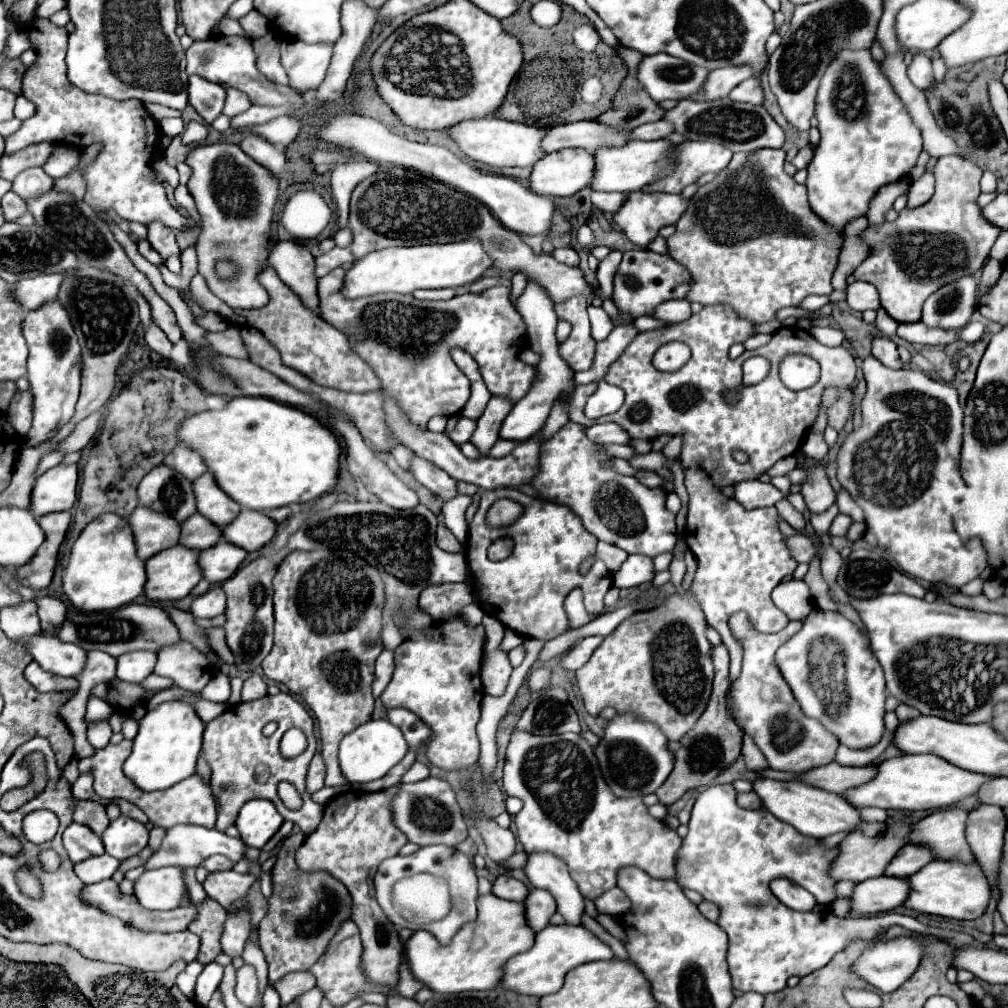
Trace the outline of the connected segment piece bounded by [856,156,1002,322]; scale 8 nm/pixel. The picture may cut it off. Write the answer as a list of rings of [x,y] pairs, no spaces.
[[[960,156],[936,162],[936,192],[918,208],[904,208],[894,222],[868,226],[862,240],[870,246],[868,258],[856,268],[856,278],[878,288],[880,306],[896,322],[918,322],[924,300],[942,286],[980,270],[1002,228],[990,224],[976,204],[982,170]]]

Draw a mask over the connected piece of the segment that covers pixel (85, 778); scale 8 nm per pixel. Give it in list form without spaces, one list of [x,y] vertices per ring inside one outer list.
[[[86,772],[86,774],[80,774],[76,778],[76,782],[72,784],[72,794],[76,798],[82,798],[82,800],[94,800],[94,802],[104,802],[100,796],[96,796],[96,792],[92,790],[92,774]]]

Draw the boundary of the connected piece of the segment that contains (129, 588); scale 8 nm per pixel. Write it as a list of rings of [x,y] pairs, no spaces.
[[[102,514],[92,520],[72,546],[70,562],[62,574],[64,596],[82,612],[114,610],[134,602],[146,584],[146,562],[138,558],[134,534],[128,518],[118,514]]]

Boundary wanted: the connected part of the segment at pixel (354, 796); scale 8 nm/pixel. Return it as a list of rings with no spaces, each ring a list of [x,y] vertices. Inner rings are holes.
[[[400,784],[380,792],[356,792],[348,790],[336,794],[324,806],[324,818],[318,828],[306,836],[304,844],[296,850],[296,864],[302,872],[328,872],[336,880],[340,880],[352,898],[352,922],[360,928],[364,956],[362,966],[366,976],[378,984],[396,986],[398,966],[402,962],[402,942],[398,936],[398,928],[388,920],[374,898],[374,874],[384,858],[396,856],[400,848],[408,842],[406,834],[402,834],[394,824],[392,814],[392,798],[398,794]]]

